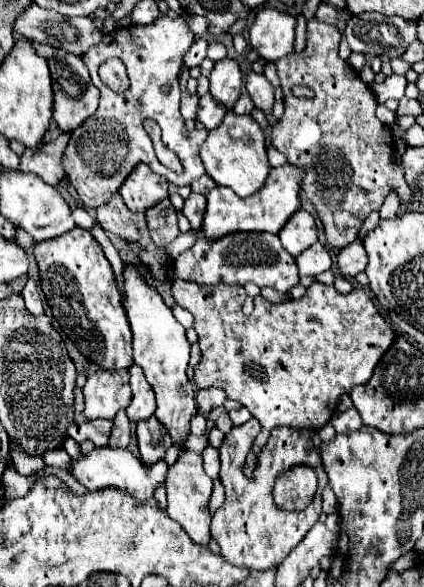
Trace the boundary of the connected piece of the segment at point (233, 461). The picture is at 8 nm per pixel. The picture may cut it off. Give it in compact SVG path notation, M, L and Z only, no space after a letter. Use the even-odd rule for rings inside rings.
M253 417L247 423L233 427L229 435L225 435L221 453L221 483L225 487L225 503L219 507L211 521L211 535L221 545L221 555L237 567L249 567L251 571L267 571L283 563L283 559L297 547L297 543L307 535L307 531L317 523L321 515L321 491L327 485L327 473L323 471L323 463L319 453L313 449L313 443L297 433L291 427L275 427L269 435L267 445L261 449L257 457L257 467L253 477L243 477L243 463L253 445L253 439L261 431L261 423ZM303 463L313 465L319 487L313 501L303 511L283 511L273 503L273 483L279 473L285 469Z

